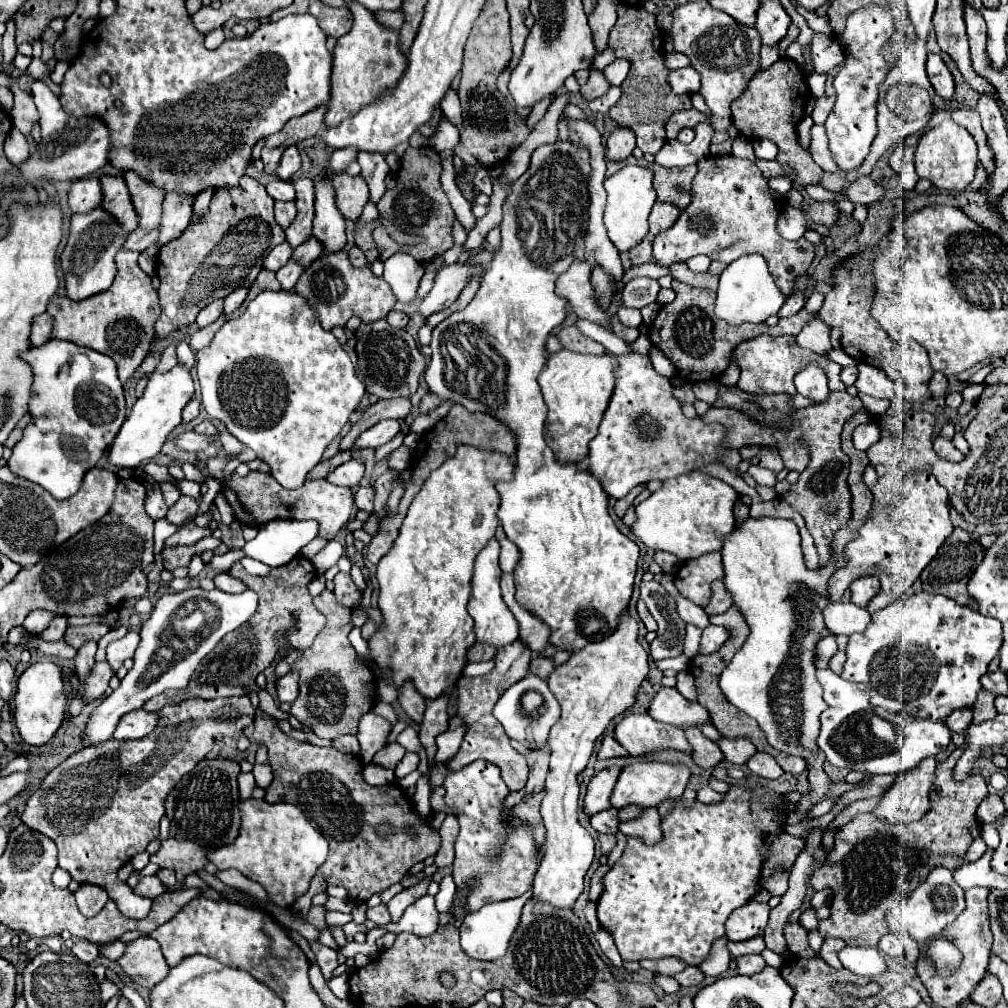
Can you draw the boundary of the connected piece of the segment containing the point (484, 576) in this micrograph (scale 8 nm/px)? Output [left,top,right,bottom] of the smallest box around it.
[469,537,519,647]

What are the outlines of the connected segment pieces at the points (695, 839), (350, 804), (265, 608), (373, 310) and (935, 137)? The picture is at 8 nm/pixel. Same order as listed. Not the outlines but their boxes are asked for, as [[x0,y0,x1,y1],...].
[[597,785,785,965],[255,711,441,903],[143,555,325,713],[295,249,397,329],[915,121,977,191]]

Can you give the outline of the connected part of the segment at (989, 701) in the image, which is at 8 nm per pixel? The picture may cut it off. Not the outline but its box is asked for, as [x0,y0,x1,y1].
[973,689,997,723]

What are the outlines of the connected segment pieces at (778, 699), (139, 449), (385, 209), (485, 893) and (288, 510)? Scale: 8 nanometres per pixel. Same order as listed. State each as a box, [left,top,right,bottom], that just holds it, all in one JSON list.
[[721,517,835,759],[107,367,195,469],[377,147,455,263],[443,759,539,911],[223,473,355,539]]

